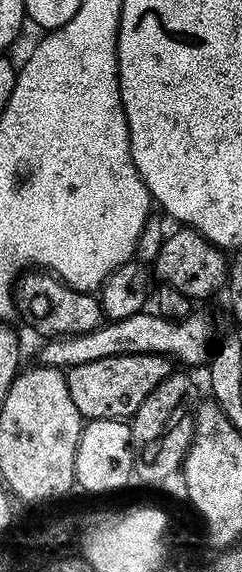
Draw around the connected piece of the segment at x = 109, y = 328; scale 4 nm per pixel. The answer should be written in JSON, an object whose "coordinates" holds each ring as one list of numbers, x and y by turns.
{"coordinates":[[142,311,120,321,100,324,91,332,84,332,80,337,74,335,66,339,48,340,44,344,47,346,40,351,38,360,42,364,62,370,97,359,138,353,155,353,159,357,171,358,176,362,179,360,183,364,180,366,183,367,189,367,185,365,206,366,210,362,216,341,215,321,209,314,191,313,180,321,170,321,167,317,158,317,157,314,149,312]]}

